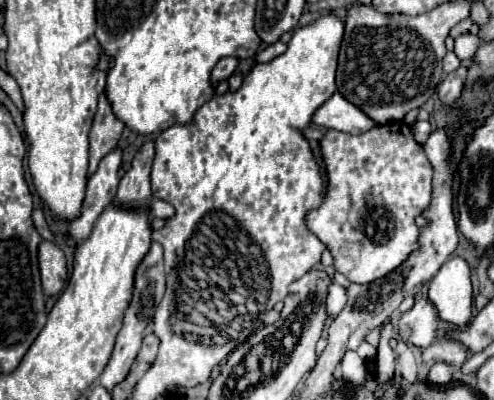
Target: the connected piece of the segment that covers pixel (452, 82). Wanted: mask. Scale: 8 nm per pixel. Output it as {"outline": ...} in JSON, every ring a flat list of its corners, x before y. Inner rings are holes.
{"outline":[[463,66,443,78,443,82,437,86,437,94,439,94,439,100,443,102,443,106,451,108,459,102,463,88,465,88,465,78,467,78,467,68,463,68]]}

